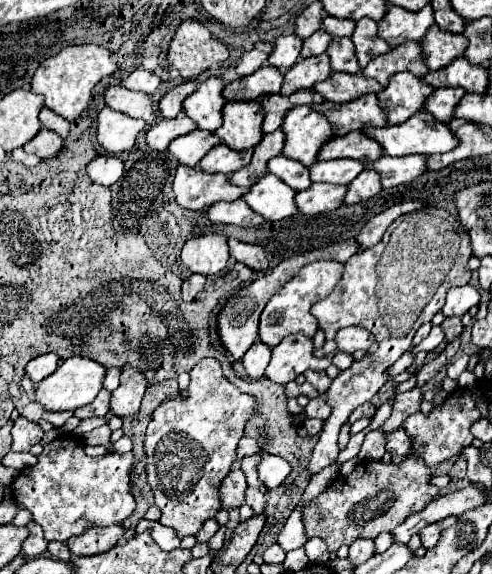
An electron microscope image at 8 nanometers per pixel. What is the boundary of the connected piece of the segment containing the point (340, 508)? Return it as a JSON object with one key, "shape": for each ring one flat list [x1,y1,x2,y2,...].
{"shape":[[408,455,400,465,386,465,382,461,358,463,354,473,338,475,303,511,306,535,324,539,332,553,338,551,340,545,352,545,356,539,376,539,380,533,392,531,398,523,422,511,422,507,438,495,438,489,428,483,430,475,430,469,426,469,416,455]]}

